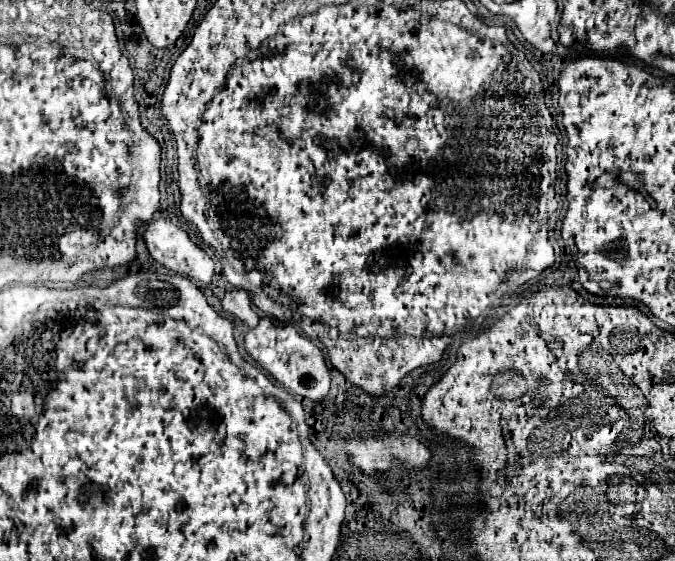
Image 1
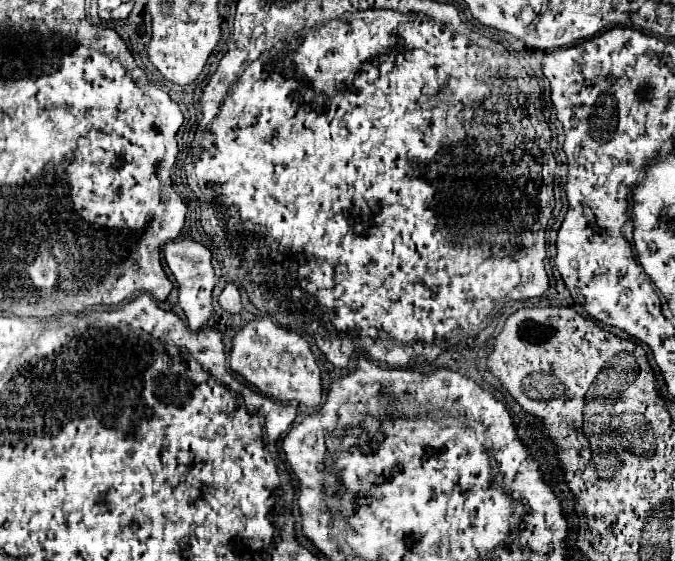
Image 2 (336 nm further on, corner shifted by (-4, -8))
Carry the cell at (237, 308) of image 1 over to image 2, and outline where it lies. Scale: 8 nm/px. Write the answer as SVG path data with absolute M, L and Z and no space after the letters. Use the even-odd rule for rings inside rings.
M226 284L226 288L222 290L222 294L218 296L220 306L230 312L230 314L238 314L242 310L242 302L240 302L240 292L234 284Z

